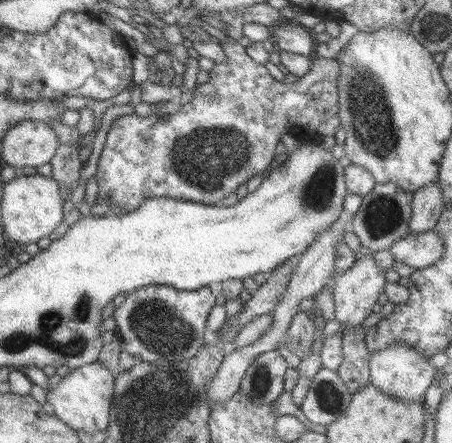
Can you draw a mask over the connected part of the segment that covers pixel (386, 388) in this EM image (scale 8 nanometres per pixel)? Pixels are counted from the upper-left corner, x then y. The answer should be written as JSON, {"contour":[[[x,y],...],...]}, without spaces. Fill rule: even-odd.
{"contour":[[[399,342],[389,344],[385,348],[373,350],[369,354],[369,384],[375,386],[377,390],[393,396],[397,400],[403,402],[423,401],[425,390],[432,382],[433,373],[436,369],[429,364],[429,359],[423,354],[419,354],[417,350],[403,346]]]}

